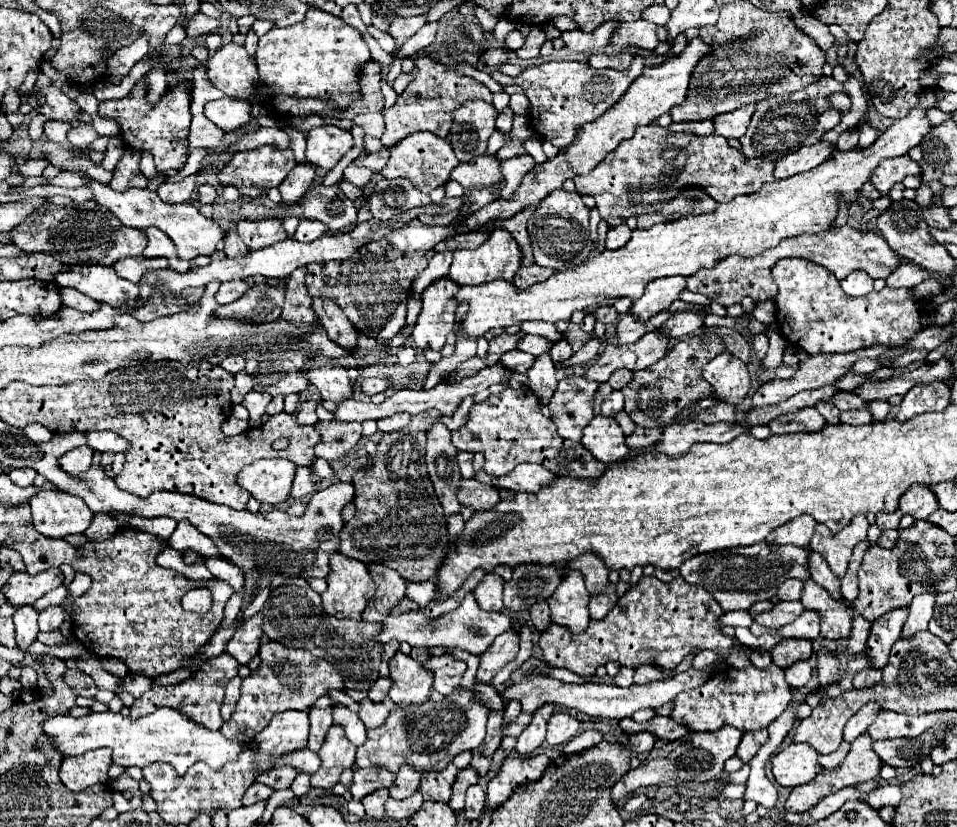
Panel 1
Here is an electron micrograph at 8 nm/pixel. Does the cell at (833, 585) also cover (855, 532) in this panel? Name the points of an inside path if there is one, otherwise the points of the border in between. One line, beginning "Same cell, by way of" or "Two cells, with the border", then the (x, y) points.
Two cells, with the border (811, 550), (817, 551), (820, 555), (822, 555), (822, 557), (826, 560), (826, 563), (830, 566), (832, 573), (834, 573), (834, 575), (841, 580)

